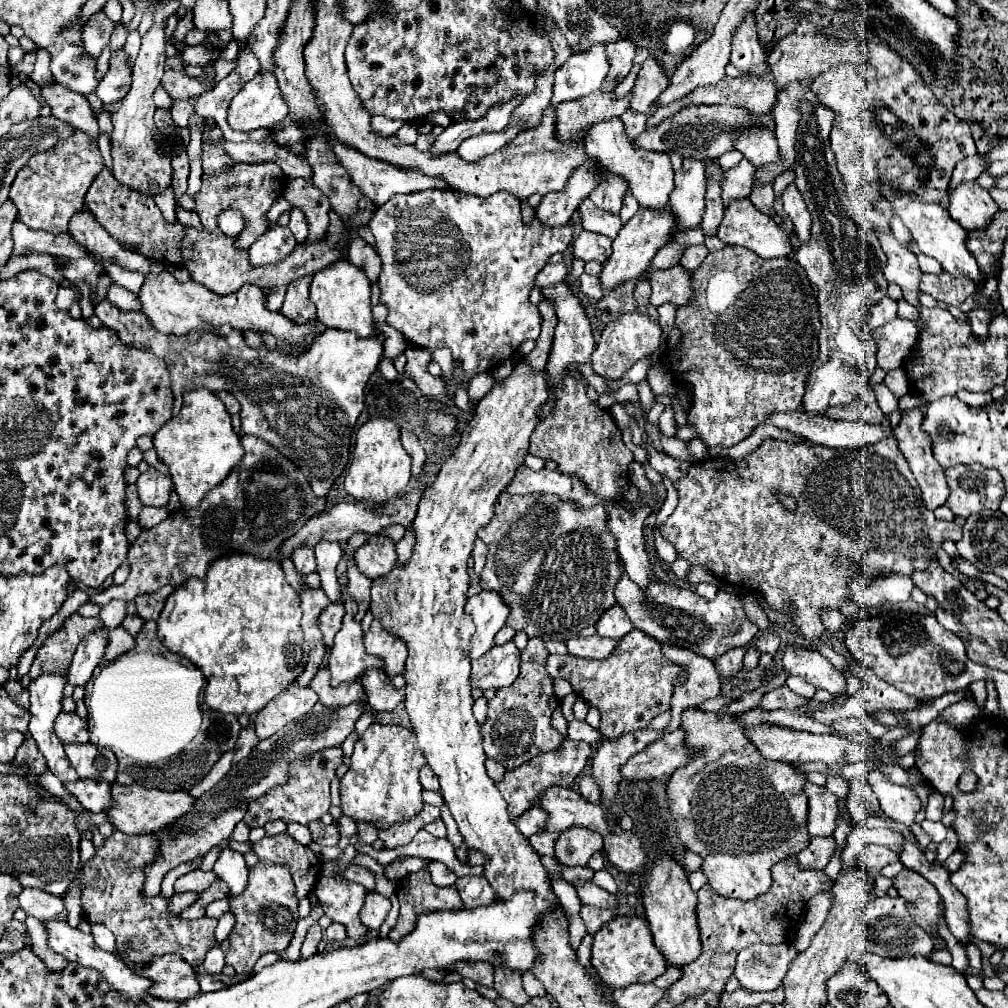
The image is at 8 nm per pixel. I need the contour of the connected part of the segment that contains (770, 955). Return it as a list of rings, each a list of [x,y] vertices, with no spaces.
[[[750,945],[740,951],[734,977],[744,989],[772,991],[782,985],[790,961],[798,955],[794,945]]]

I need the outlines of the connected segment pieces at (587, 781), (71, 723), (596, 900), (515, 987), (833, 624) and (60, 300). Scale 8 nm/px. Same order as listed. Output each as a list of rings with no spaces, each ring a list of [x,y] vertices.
[[[586,771],[586,775],[582,775],[582,779],[580,779],[580,795],[590,803],[598,803],[600,801],[600,787],[594,781],[590,771]]]
[[[60,713],[56,717],[56,735],[62,743],[88,743],[88,721],[76,713]]]
[[[574,881],[572,885],[574,885],[582,905],[592,905],[592,907],[614,907],[614,905],[618,905],[616,895],[610,895],[608,891],[594,885],[592,881]]]
[[[504,965],[494,967],[494,989],[500,993],[500,997],[512,1001],[516,1007],[524,1007],[532,999],[526,995],[522,979],[516,977],[516,973],[506,969]]]
[[[822,609],[820,611],[820,619],[822,619],[822,625],[826,627],[828,633],[838,631],[842,627],[842,623],[846,621],[846,617],[838,609]]]
[[[60,287],[58,289],[58,297],[56,297],[56,307],[60,309],[60,311],[68,311],[76,301],[80,301],[82,297],[74,291],[74,289],[66,289],[66,287]]]

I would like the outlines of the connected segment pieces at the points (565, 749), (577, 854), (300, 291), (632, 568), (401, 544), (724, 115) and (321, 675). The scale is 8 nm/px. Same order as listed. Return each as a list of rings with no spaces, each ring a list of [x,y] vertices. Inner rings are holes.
[[[564,739],[562,745],[556,751],[548,751],[542,755],[536,755],[532,761],[520,765],[518,769],[510,769],[504,773],[502,781],[496,783],[496,787],[500,789],[502,797],[508,803],[508,815],[512,819],[512,823],[516,823],[516,819],[528,811],[530,807],[536,807],[540,803],[540,795],[558,785],[564,789],[572,789],[574,787],[574,779],[578,777],[578,773],[588,765],[592,757],[592,747],[588,743],[582,741],[572,741],[572,739]]]
[[[584,827],[566,829],[556,841],[556,857],[562,865],[586,865],[596,851],[602,851],[600,835]]]
[[[300,277],[300,279],[292,281],[292,285],[288,285],[282,313],[296,323],[314,323],[316,321],[316,309],[308,299],[310,281],[312,281],[312,277]]]
[[[628,485],[624,489],[624,501],[634,509],[632,513],[626,511],[624,507],[616,507],[616,505],[608,505],[608,529],[616,535],[618,539],[618,553],[620,553],[620,559],[624,561],[624,567],[626,567],[626,573],[628,577],[640,585],[640,589],[648,589],[648,585],[652,581],[656,581],[656,575],[654,575],[654,569],[652,569],[652,563],[650,563],[650,557],[644,549],[644,535],[642,535],[642,527],[644,527],[644,521],[646,517],[650,515],[650,507],[644,505],[640,501],[640,495],[638,495],[638,489],[634,485]]]
[[[412,525],[406,529],[406,535],[396,543],[396,553],[398,553],[398,565],[406,565],[406,561],[410,559],[412,551],[414,551],[414,543],[416,543],[416,533],[412,529]]]
[[[690,105],[678,111],[676,115],[664,119],[656,129],[648,129],[640,133],[636,139],[632,139],[632,145],[636,149],[648,149],[648,151],[662,151],[662,153],[678,153],[682,157],[696,157],[700,161],[716,159],[732,149],[732,133],[736,129],[748,129],[748,125],[766,125],[774,129],[772,115],[768,117],[754,117],[752,113],[728,105]]]
[[[328,667],[318,669],[318,673],[314,675],[310,687],[318,693],[320,701],[328,707],[342,707],[342,705],[350,705],[352,701],[362,697],[362,689],[358,683],[342,683],[338,687],[332,687],[328,683]]]

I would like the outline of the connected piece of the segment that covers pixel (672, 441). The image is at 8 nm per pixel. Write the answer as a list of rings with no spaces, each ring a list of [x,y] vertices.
[[[660,433],[660,445],[664,449],[666,455],[674,457],[674,459],[680,459],[680,461],[688,461],[688,463],[694,463],[690,451],[688,451],[688,443],[680,441],[678,437],[666,437]]]

